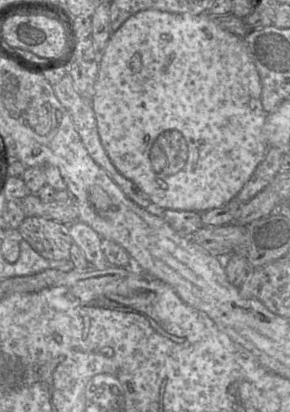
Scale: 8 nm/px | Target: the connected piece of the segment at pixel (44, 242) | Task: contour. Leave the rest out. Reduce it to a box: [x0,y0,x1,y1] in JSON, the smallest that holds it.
[17,216,72,260]

